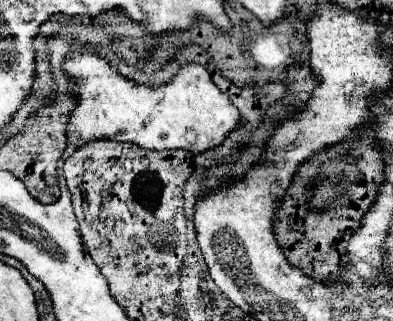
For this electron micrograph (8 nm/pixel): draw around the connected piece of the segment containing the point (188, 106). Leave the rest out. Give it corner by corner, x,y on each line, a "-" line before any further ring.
74,50
66,60
72,94
78,98
68,124
68,146
62,160
92,140
130,142
148,150
186,150
192,156
216,148
240,126
240,112
230,98
218,90
206,68
184,66
170,84
146,88
116,74
96,52

